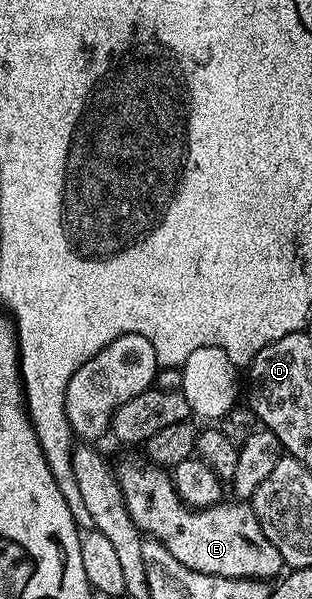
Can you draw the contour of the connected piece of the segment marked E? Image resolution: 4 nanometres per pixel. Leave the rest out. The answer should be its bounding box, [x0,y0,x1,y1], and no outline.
[115,454,282,581]

